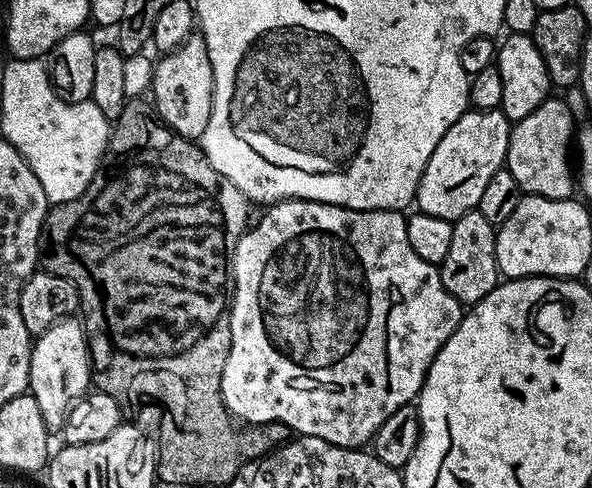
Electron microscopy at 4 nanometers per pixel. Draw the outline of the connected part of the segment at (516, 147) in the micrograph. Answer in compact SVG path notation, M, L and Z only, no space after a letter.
M549 96L526 119L515 122L508 134L508 159L506 167L514 179L518 179L518 187L521 194L533 197L545 197L546 199L569 199L574 193L574 165L570 160L570 150L574 145L574 118L567 100Z

